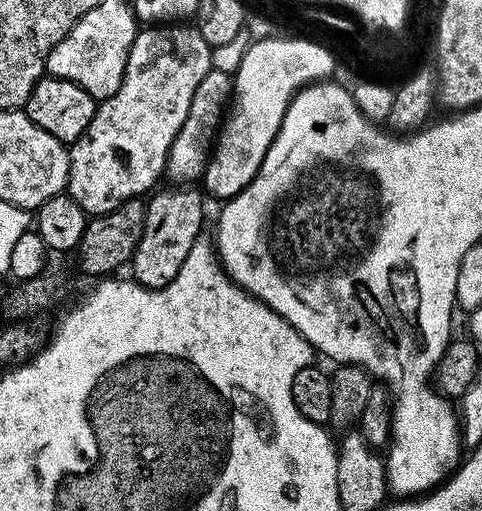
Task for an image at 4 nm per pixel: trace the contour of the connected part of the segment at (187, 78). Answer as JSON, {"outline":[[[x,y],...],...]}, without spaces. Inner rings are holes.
{"outline":[[[169,23],[164,27],[145,27],[138,32],[137,37],[131,43],[131,51],[127,55],[127,67],[125,68],[123,83],[119,87],[119,91],[115,91],[113,97],[109,97],[98,104],[95,115],[87,127],[87,131],[77,141],[72,142],[71,148],[69,149],[69,184],[67,186],[67,192],[69,196],[75,199],[75,203],[79,203],[79,207],[83,207],[86,215],[100,215],[115,212],[125,202],[140,198],[143,195],[140,193],[146,192],[145,194],[148,194],[154,188],[152,185],[160,177],[163,177],[165,164],[171,151],[171,143],[175,143],[175,139],[187,119],[187,111],[191,107],[191,99],[195,95],[195,87],[199,87],[199,83],[203,83],[203,75],[207,75],[209,70],[214,68],[215,65],[215,61],[213,61],[214,50],[205,42],[203,35],[196,28],[188,29],[185,25],[188,24]]]}

